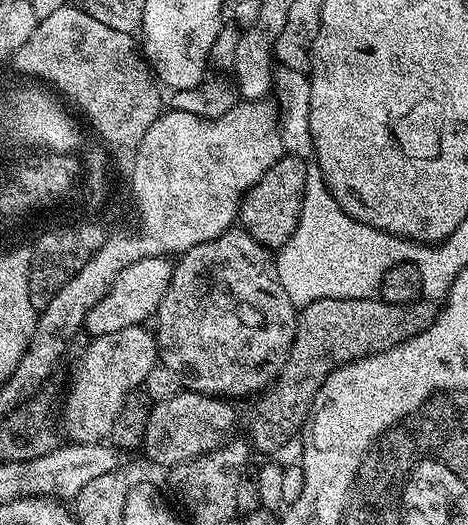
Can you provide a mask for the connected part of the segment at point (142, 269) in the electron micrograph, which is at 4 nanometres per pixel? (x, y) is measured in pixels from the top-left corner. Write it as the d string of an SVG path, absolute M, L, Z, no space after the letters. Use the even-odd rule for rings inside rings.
M146 256L141 262L133 262L111 283L111 289L89 310L85 332L94 338L101 334L113 334L113 330L125 330L125 326L143 324L154 317L161 298L169 290L172 261L166 256Z

